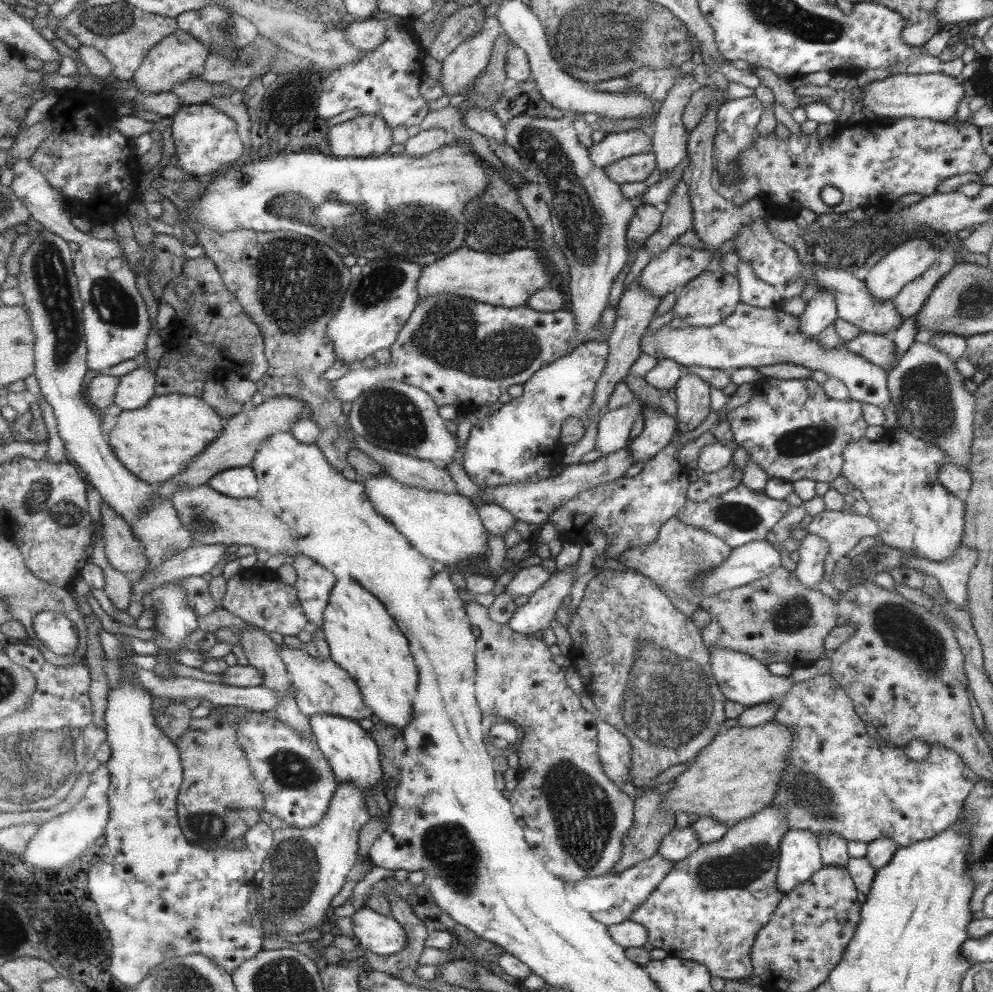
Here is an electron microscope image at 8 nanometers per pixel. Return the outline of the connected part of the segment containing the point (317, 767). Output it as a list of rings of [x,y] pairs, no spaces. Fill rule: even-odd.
[[[219,705],[218,711],[236,714],[240,726],[239,744],[248,753],[253,774],[264,790],[264,810],[295,828],[317,826],[325,818],[339,783],[330,760],[316,739],[305,739],[287,723],[271,719],[263,712],[248,710],[244,706]]]

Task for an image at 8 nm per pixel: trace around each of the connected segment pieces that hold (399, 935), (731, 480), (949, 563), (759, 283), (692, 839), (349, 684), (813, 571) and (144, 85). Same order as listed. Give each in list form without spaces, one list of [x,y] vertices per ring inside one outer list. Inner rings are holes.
[[[364,906],[351,915],[352,930],[356,940],[365,948],[381,956],[396,955],[408,947],[408,933],[403,925],[393,916],[381,913]]]
[[[729,461],[718,471],[705,474],[690,481],[688,498],[691,503],[707,501],[712,496],[721,496],[724,492],[734,489],[743,483],[742,472],[735,467],[733,461]]]
[[[961,545],[952,558],[933,562],[932,560],[919,558],[908,558],[901,567],[913,568],[921,574],[929,574],[939,582],[941,596],[947,602],[961,607],[966,613],[967,590],[969,572],[976,567],[977,552],[971,548]]]
[[[745,261],[736,264],[739,301],[755,308],[771,308],[782,300],[775,288],[755,276],[751,265]]]
[[[691,824],[680,829],[673,827],[664,840],[660,843],[659,853],[668,861],[681,860],[687,858],[690,852],[693,852],[700,845],[697,833],[691,828]]]
[[[284,644],[281,648],[281,657],[288,665],[288,671],[292,677],[292,682],[296,686],[296,701],[300,705],[301,712],[305,716],[315,716],[323,713],[329,713],[344,717],[353,718],[356,721],[363,718],[371,718],[374,712],[365,702],[359,683],[333,659],[325,661],[309,656],[305,650],[300,647],[291,650]]]
[[[813,534],[800,535],[801,544],[796,548],[799,560],[796,562],[794,576],[805,588],[817,586],[823,576],[823,560],[828,554],[829,544]]]
[[[179,30],[149,50],[149,56],[145,56],[144,64],[139,66],[132,82],[137,93],[155,95],[171,92],[182,82],[187,82],[192,78],[199,79],[205,71],[205,64],[210,54],[210,48],[207,48],[207,45],[201,44],[197,38],[189,36],[187,32]]]

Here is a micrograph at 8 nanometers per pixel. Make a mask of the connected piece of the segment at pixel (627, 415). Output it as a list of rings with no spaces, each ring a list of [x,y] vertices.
[[[636,399],[601,415],[597,423],[597,439],[593,449],[601,452],[601,455],[625,449],[635,415],[643,411],[644,405],[645,403]]]

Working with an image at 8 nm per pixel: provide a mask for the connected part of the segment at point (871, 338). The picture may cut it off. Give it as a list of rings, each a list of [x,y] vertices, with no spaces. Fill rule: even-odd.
[[[859,332],[857,337],[849,341],[842,341],[839,347],[846,348],[849,352],[865,357],[865,360],[881,367],[894,362],[895,343],[885,335]]]

